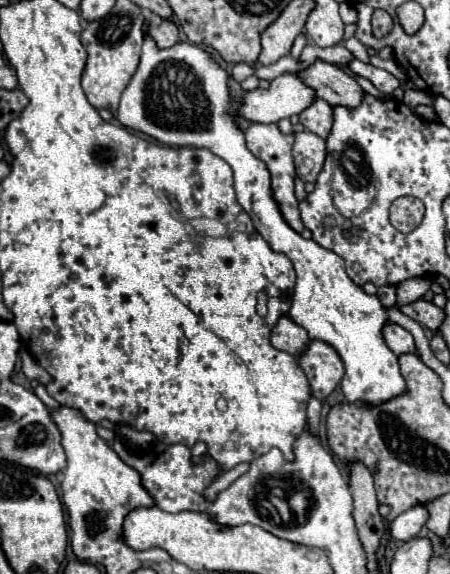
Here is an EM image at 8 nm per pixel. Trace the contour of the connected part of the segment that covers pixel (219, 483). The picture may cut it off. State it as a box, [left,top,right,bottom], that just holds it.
[205,463,249,499]

